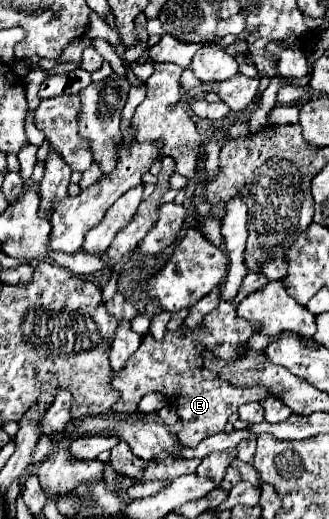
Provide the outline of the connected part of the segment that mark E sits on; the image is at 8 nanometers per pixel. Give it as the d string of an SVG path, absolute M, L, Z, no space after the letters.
M237 194L225 204L225 214L221 220L221 236L229 254L229 272L223 284L223 298L219 306L205 316L197 328L179 326L177 330L165 330L163 340L155 340L151 334L143 334L139 350L127 360L121 372L111 376L111 388L119 392L119 398L111 406L113 414L125 416L137 410L139 400L147 392L161 392L177 410L183 428L177 432L177 440L193 448L207 436L223 432L227 418L237 412L241 404L261 402L271 396L267 388L237 388L223 380L217 372L203 368L203 354L211 352L219 360L239 360L243 358L243 348L249 344L249 338L259 332L259 326L249 324L245 318L237 316L237 306L233 298L237 296L241 282L245 278L247 262L243 258L247 242L247 204Z

